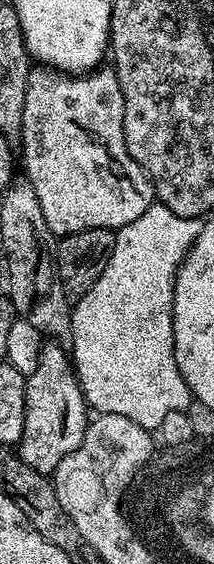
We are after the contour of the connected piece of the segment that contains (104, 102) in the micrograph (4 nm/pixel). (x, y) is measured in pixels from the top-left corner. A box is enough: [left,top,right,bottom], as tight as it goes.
[19,68,154,236]

